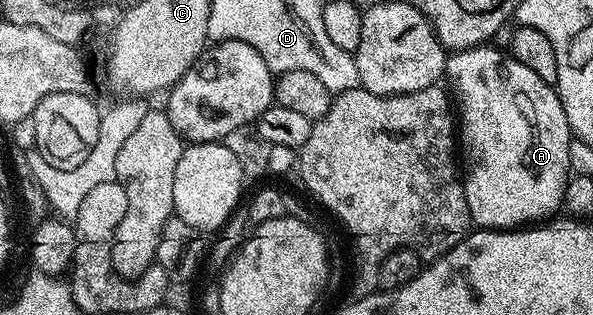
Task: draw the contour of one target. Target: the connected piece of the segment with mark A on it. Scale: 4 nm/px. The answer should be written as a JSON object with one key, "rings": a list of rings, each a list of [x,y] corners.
{"rings":[[[496,45],[451,52],[444,64],[444,73],[455,102],[456,99],[460,102],[458,139],[462,151],[468,154],[468,175],[466,171],[462,182],[470,217],[477,228],[506,231],[547,221],[563,208],[564,190],[570,178],[568,150],[574,136],[555,86],[542,81],[542,77],[526,69],[511,53],[503,55],[492,46]]]}

